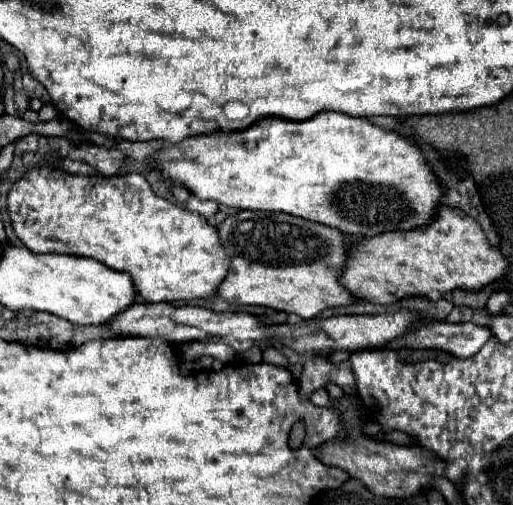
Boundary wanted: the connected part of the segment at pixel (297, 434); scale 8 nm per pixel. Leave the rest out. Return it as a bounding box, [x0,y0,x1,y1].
[289,421,305,452]

